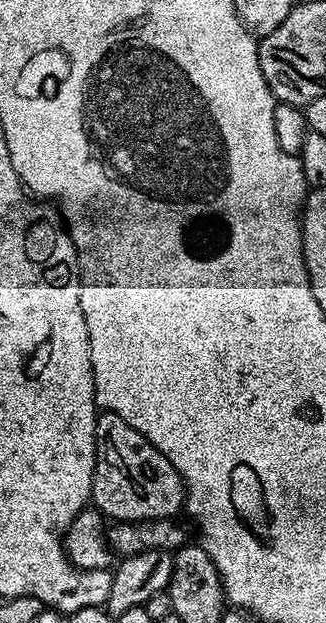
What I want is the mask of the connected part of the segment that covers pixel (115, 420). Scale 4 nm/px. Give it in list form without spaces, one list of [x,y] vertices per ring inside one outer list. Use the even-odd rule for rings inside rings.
[[[99,412],[94,432],[94,459],[94,478],[90,495],[93,508],[97,509],[103,517],[113,519],[115,522],[148,522],[174,519],[179,516],[177,513],[183,512],[186,490],[182,483],[182,476],[147,437],[140,435],[138,429],[124,423],[120,415]]]

